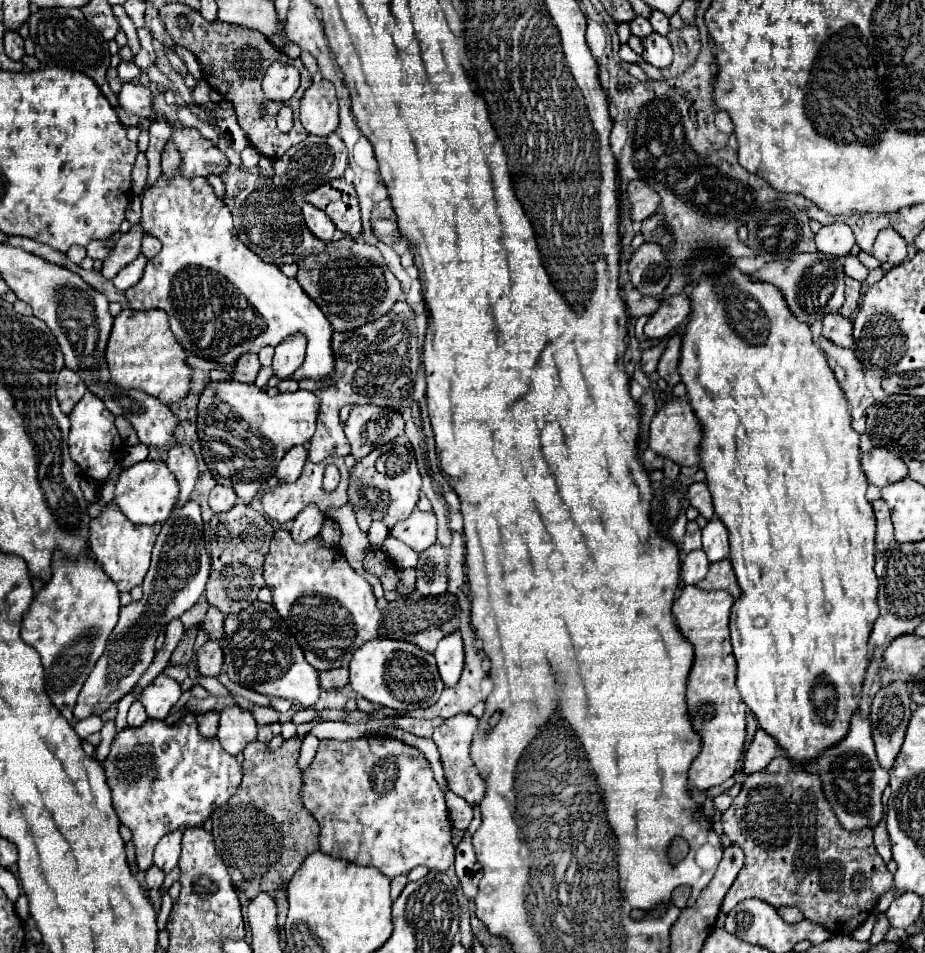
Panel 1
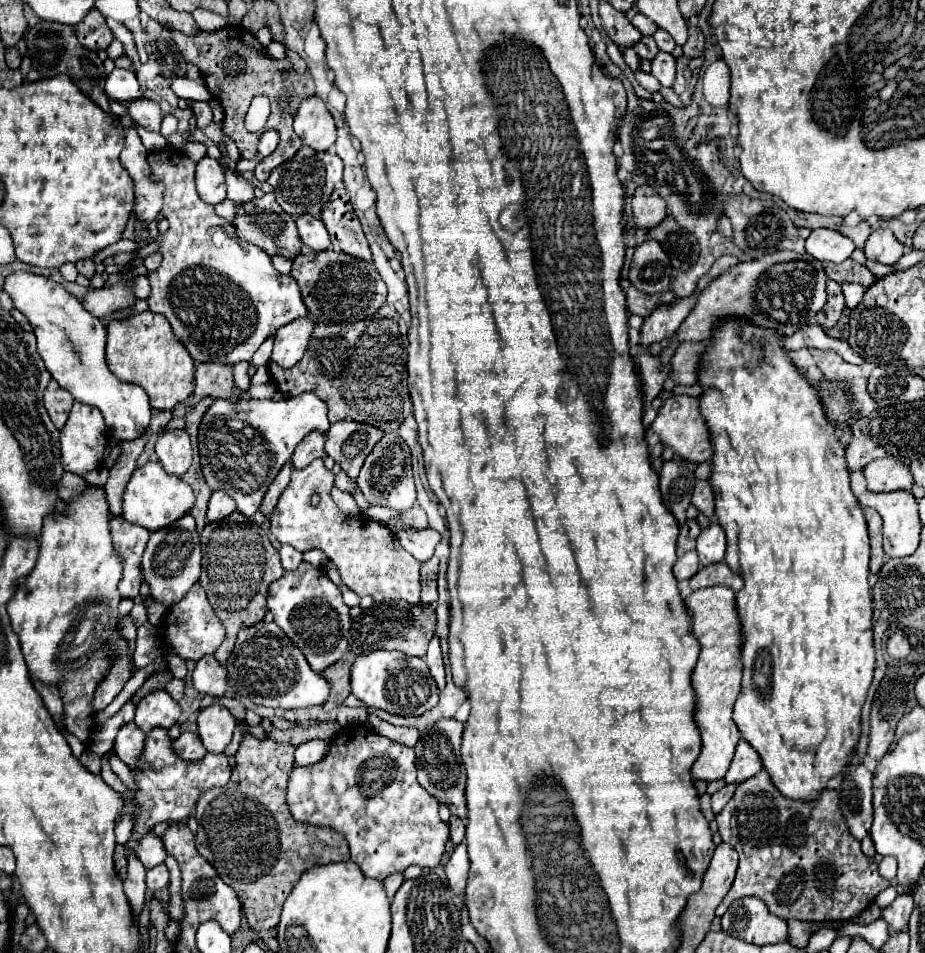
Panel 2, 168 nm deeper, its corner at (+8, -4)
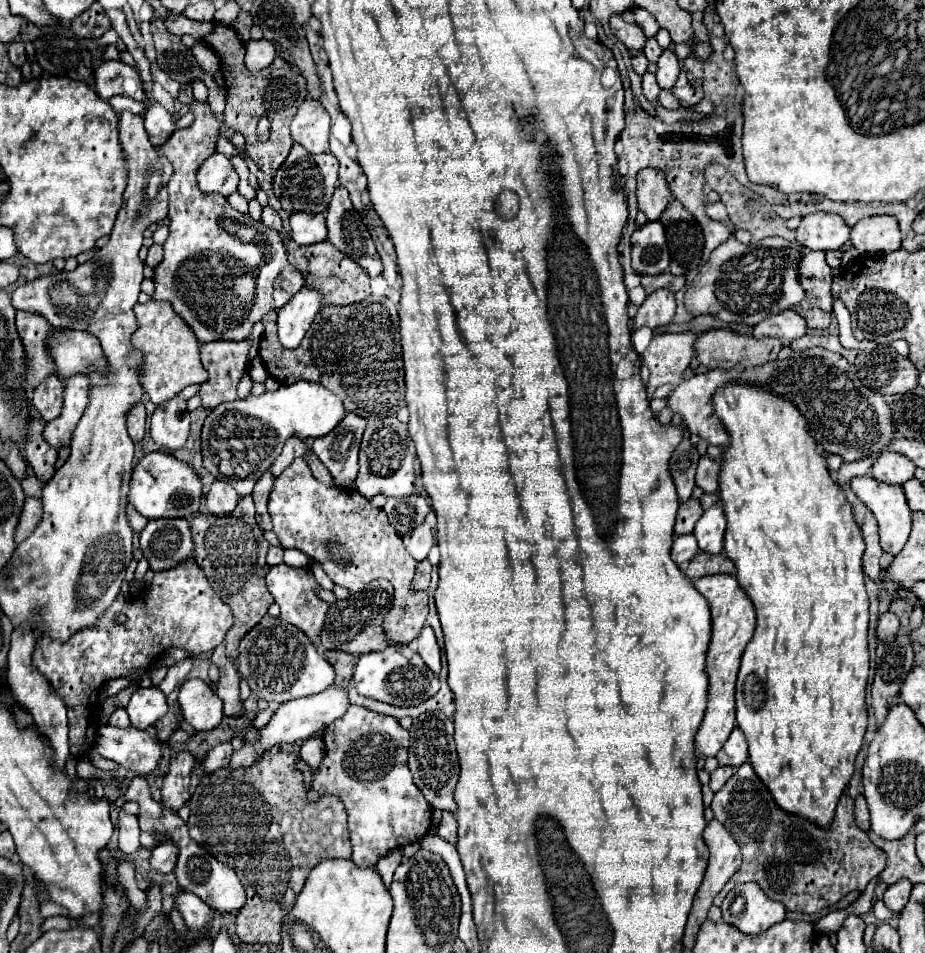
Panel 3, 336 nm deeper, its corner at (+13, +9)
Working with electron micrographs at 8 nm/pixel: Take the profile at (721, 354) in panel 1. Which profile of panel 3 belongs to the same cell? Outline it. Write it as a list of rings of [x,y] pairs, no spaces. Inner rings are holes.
[[[731,380],[731,384],[727,382],[715,392],[711,402],[713,402],[715,414],[719,416],[719,420],[723,422],[723,426],[729,434],[729,446],[723,450],[721,470],[719,470],[719,500],[723,504],[723,512],[727,518],[723,552],[727,558],[731,558],[735,562],[735,566],[737,566],[735,578],[737,578],[739,586],[747,592],[747,596],[751,598],[751,602],[755,606],[755,614],[757,614],[755,634],[743,652],[741,668],[739,668],[739,676],[737,676],[737,692],[735,692],[737,724],[743,730],[743,734],[747,736],[749,760],[751,760],[757,776],[771,790],[775,802],[787,812],[807,816],[809,820],[815,820],[819,826],[825,826],[833,820],[835,804],[851,780],[855,758],[863,744],[863,734],[867,730],[865,686],[867,686],[867,676],[869,676],[869,652],[867,652],[869,600],[867,600],[863,568],[861,568],[865,540],[863,540],[861,528],[853,516],[853,508],[845,498],[845,492],[839,488],[837,482],[833,482],[825,456],[817,452],[817,442],[809,432],[807,418],[799,412],[799,408],[791,400],[787,400],[775,392],[769,392],[765,386],[743,384],[739,380]]]

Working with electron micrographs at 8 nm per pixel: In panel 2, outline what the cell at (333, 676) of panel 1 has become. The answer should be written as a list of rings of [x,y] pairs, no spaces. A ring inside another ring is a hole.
[[[342,659],[342,661],[336,661],[334,665],[330,665],[328,669],[324,669],[324,675],[332,685],[332,693],[330,693],[328,701],[324,703],[326,711],[340,707],[344,703],[344,699],[350,695],[350,667],[352,667],[352,661]]]

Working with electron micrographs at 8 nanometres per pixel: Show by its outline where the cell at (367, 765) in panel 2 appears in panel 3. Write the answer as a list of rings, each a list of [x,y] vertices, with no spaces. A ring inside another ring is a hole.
[[[349,706],[349,710],[325,728],[325,758],[313,776],[313,790],[319,796],[337,796],[349,816],[349,834],[353,844],[351,860],[359,868],[373,868],[381,856],[397,850],[405,844],[421,842],[431,826],[431,804],[423,798],[421,790],[413,782],[413,774],[407,766],[409,732],[399,726],[391,716],[375,714],[361,706]]]

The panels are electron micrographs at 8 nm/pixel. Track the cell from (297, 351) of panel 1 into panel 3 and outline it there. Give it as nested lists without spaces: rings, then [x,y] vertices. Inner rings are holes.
[[[301,288],[291,302],[287,302],[277,314],[277,332],[283,348],[297,348],[309,330],[315,314],[321,308],[321,298],[311,288]]]

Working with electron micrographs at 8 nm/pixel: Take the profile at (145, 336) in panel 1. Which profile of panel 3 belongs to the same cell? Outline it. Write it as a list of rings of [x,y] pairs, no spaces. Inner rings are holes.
[[[149,300],[147,304],[135,306],[137,316],[137,330],[131,336],[131,346],[143,354],[143,366],[139,372],[139,382],[147,398],[153,404],[161,404],[177,396],[189,384],[201,384],[207,378],[207,372],[199,360],[199,342],[195,334],[175,316],[171,304]]]

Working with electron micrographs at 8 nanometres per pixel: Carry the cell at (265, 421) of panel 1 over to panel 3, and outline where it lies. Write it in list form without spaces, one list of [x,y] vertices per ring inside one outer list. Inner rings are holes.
[[[309,380],[283,384],[275,392],[263,392],[261,396],[219,404],[209,412],[203,424],[203,466],[211,470],[215,478],[233,484],[239,496],[249,496],[261,474],[271,468],[289,436],[305,440],[325,436],[343,416],[343,402],[321,384]]]

